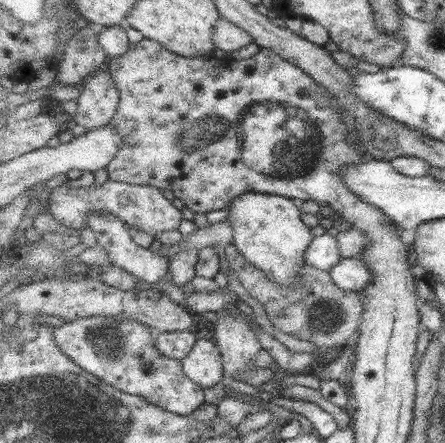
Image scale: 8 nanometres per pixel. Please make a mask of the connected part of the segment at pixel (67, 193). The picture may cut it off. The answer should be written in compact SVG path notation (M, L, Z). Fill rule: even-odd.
M106 180L99 187L74 188L63 184L56 187L50 194L50 214L56 226L70 232L82 229L89 212L92 210L104 210L114 215L119 215L126 224L149 233L156 239L156 235L167 231L178 230L182 222L182 211L172 204L172 201L162 195L163 190L158 187L146 185L134 185L131 183Z

